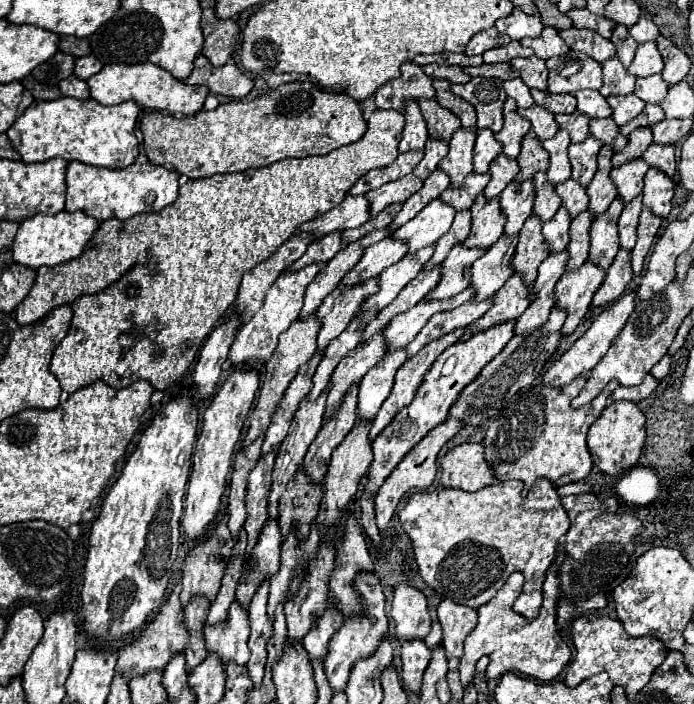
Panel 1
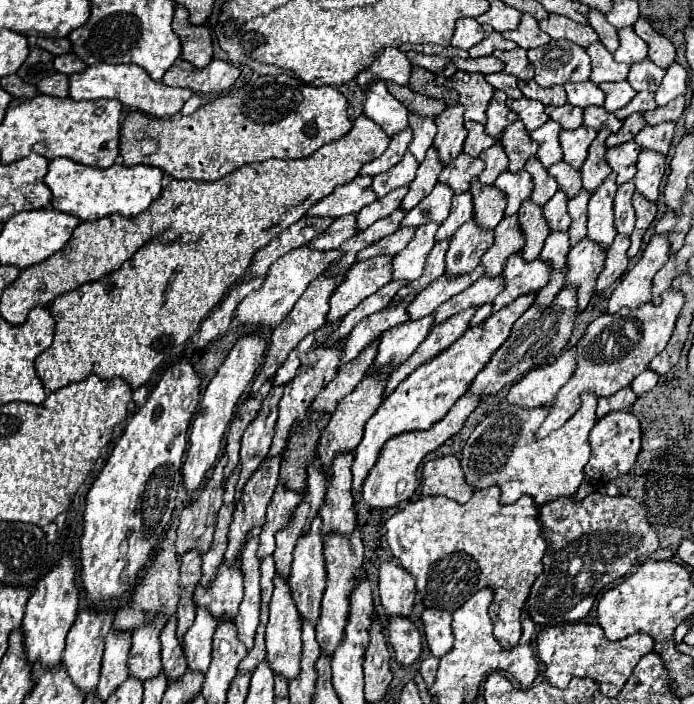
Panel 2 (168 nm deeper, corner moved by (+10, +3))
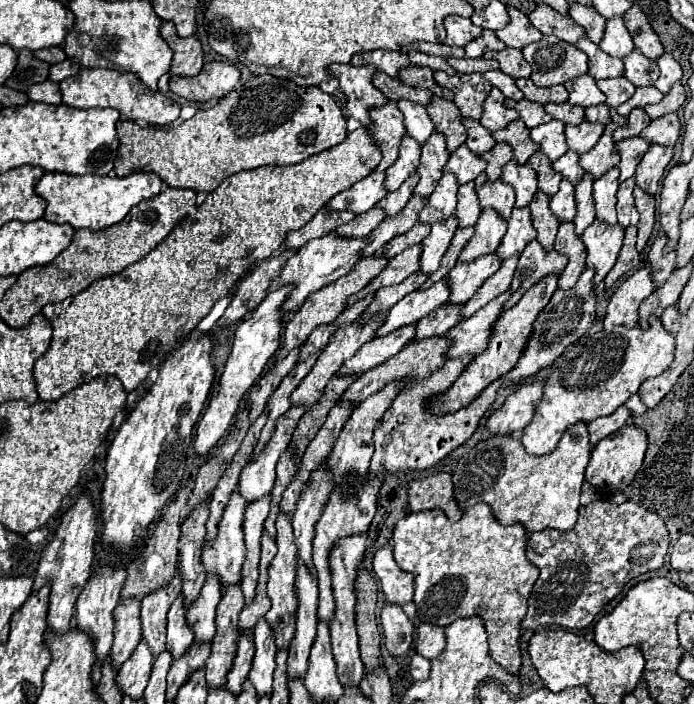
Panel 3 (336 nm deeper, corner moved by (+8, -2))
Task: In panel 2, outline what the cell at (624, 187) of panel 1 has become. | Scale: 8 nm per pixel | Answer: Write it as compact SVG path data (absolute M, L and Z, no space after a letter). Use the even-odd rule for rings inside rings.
M629 140L625 144L613 146L607 150L607 160L609 166L613 168L613 172L617 174L617 184L625 184L627 180L631 180L635 174L635 164L637 164L637 156L641 152L641 146L635 140Z

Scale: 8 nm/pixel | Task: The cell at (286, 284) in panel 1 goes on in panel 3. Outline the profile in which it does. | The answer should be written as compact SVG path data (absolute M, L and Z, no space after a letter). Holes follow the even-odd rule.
M329 233L329 235L325 235L325 237L319 237L319 239L311 239L305 247L301 247L299 251L295 251L295 253L287 259L287 263L285 263L281 275L271 281L271 287L267 289L267 293L277 291L279 287L291 287L287 299L285 299L283 305L281 305L281 311L283 311L283 313L291 313L291 311L295 311L313 291L317 291L317 289L321 289L321 287L333 283L335 279L343 277L345 273L349 273L349 271L353 269L353 265L359 261L361 249L363 249L365 245L367 245L367 237L365 237L365 239L343 239L343 237L337 237L335 233Z

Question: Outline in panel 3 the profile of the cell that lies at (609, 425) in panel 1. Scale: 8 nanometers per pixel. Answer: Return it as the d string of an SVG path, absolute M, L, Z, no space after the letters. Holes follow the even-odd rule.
M625 425L621 431L615 435L609 435L607 439L601 439L591 453L591 461L585 471L585 481L597 489L607 489L607 491L621 491L625 489L641 469L643 457L647 449L647 435L643 429L635 425Z

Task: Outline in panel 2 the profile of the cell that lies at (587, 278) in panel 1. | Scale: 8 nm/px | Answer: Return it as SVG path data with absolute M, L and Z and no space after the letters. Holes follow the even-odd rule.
M583 238L579 244L575 244L569 250L567 280L579 284L579 292L577 292L579 310L585 310L585 306L591 300L597 276L605 266L605 254L607 254L607 248L595 244L589 238Z

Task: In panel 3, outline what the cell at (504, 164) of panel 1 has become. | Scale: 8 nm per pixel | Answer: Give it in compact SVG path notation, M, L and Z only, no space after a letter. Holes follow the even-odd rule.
M497 143L491 149L491 159L487 163L487 177L489 181L497 181L501 177L501 169L513 159L513 151L507 143Z

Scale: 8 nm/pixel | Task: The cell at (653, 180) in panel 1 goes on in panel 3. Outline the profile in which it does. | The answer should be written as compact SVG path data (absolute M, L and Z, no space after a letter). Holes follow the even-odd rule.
M651 145L649 151L643 155L641 163L637 165L637 173L635 173L635 181L637 185L655 195L659 189L659 179L665 173L665 167L669 165L673 157L673 147L663 147L663 145Z

